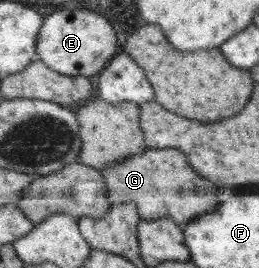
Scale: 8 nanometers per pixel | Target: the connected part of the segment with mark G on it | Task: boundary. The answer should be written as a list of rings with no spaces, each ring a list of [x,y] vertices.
[[[147,148],[138,155],[131,155],[115,163],[115,165],[111,165],[111,167],[107,167],[107,169],[102,169],[101,174],[107,185],[109,202],[118,204],[124,201],[135,201],[138,205],[137,212],[141,221],[150,222],[159,218],[170,218],[176,223],[176,226],[183,229],[186,224],[190,224],[190,221],[200,218],[202,213],[214,209],[216,203],[218,203],[216,185],[202,179],[200,175],[196,175],[194,169],[186,163],[186,155],[180,153],[178,149],[162,149],[162,151],[158,151],[158,149]]]

